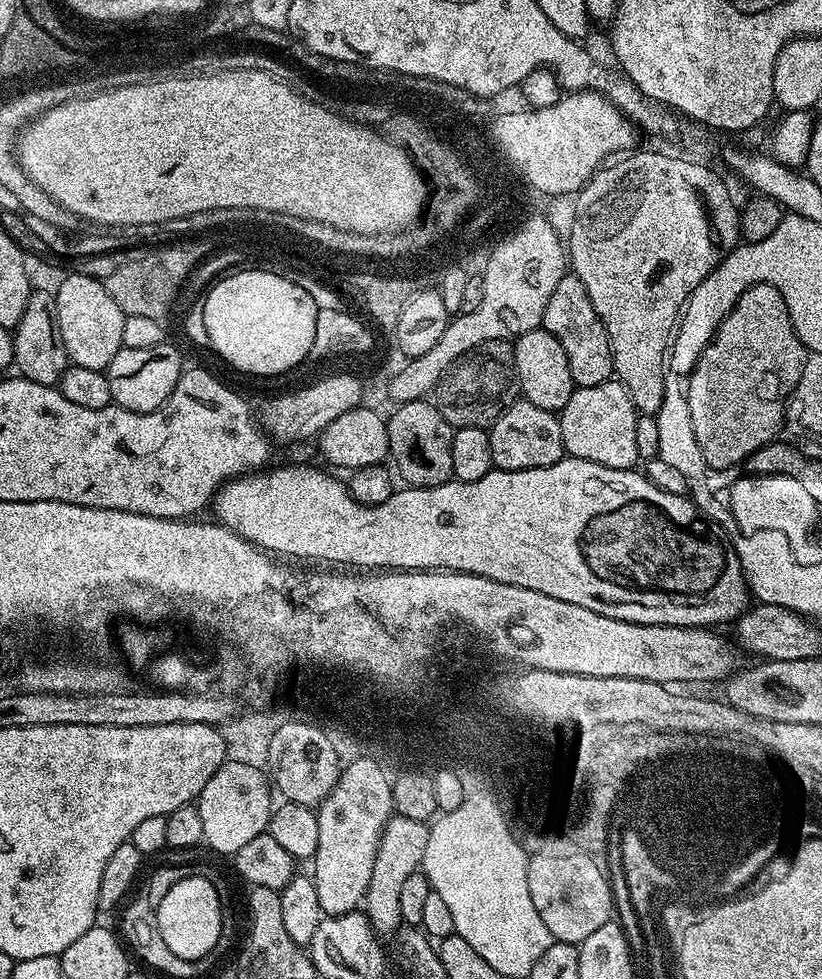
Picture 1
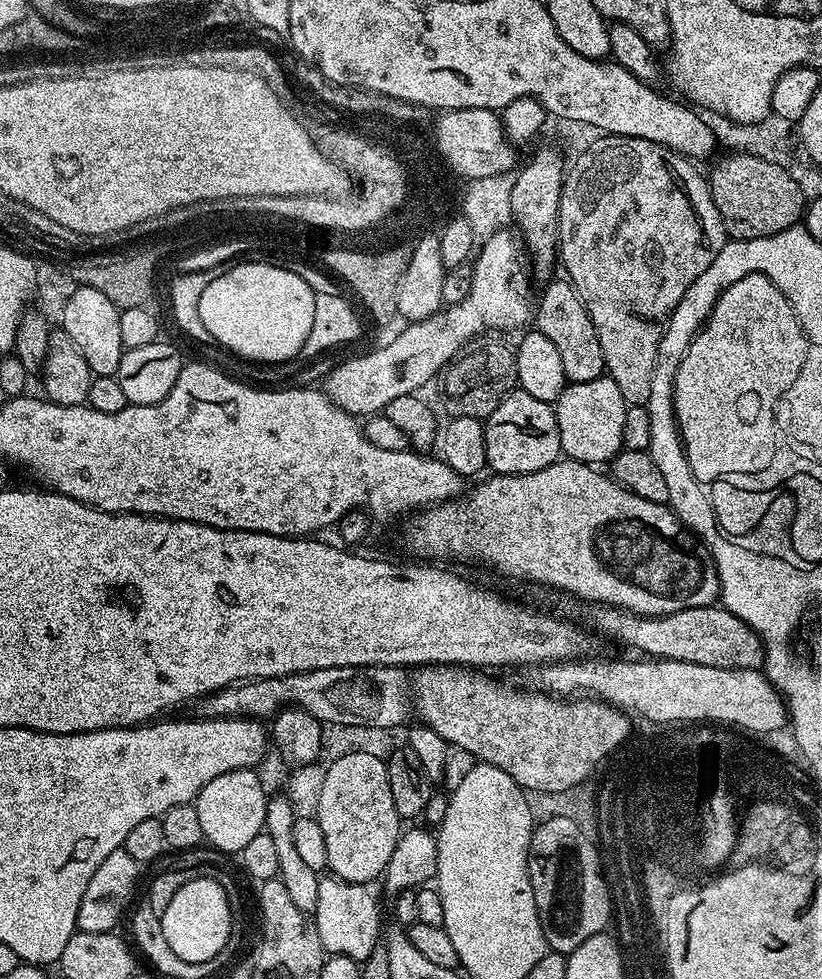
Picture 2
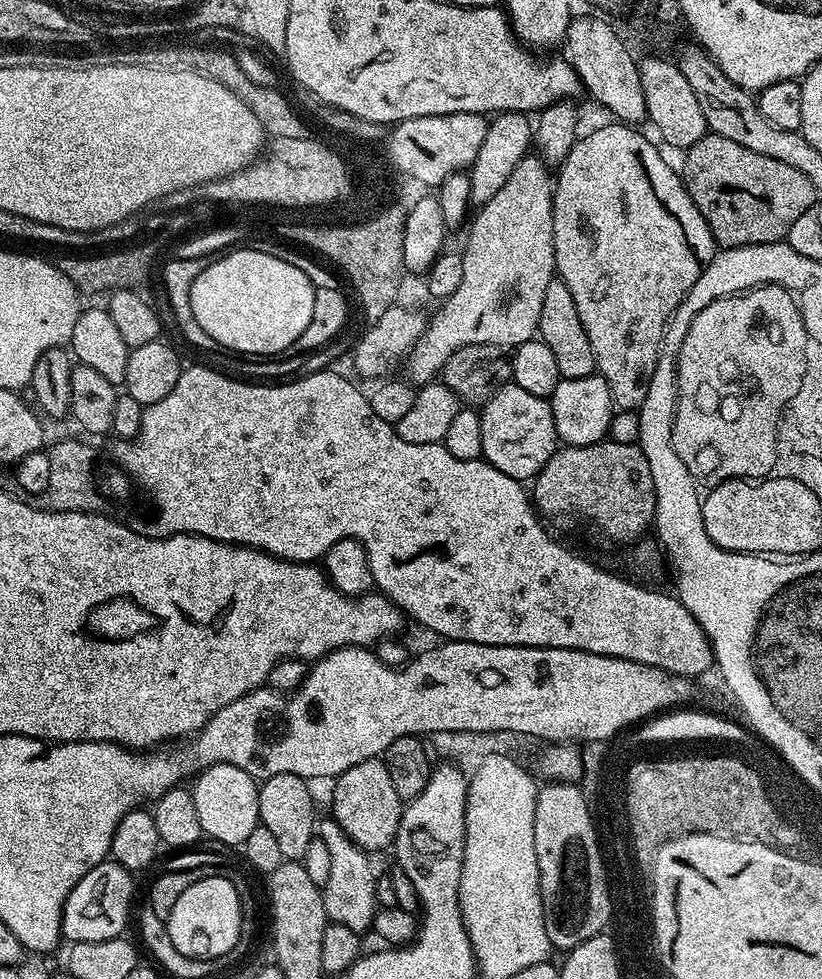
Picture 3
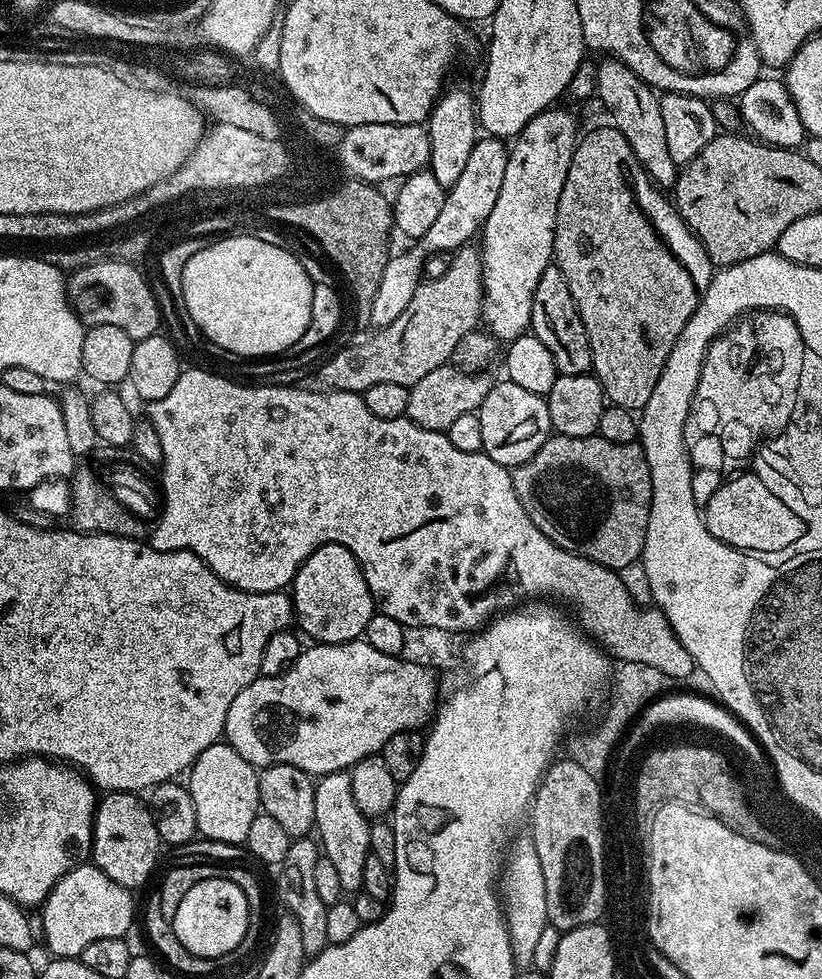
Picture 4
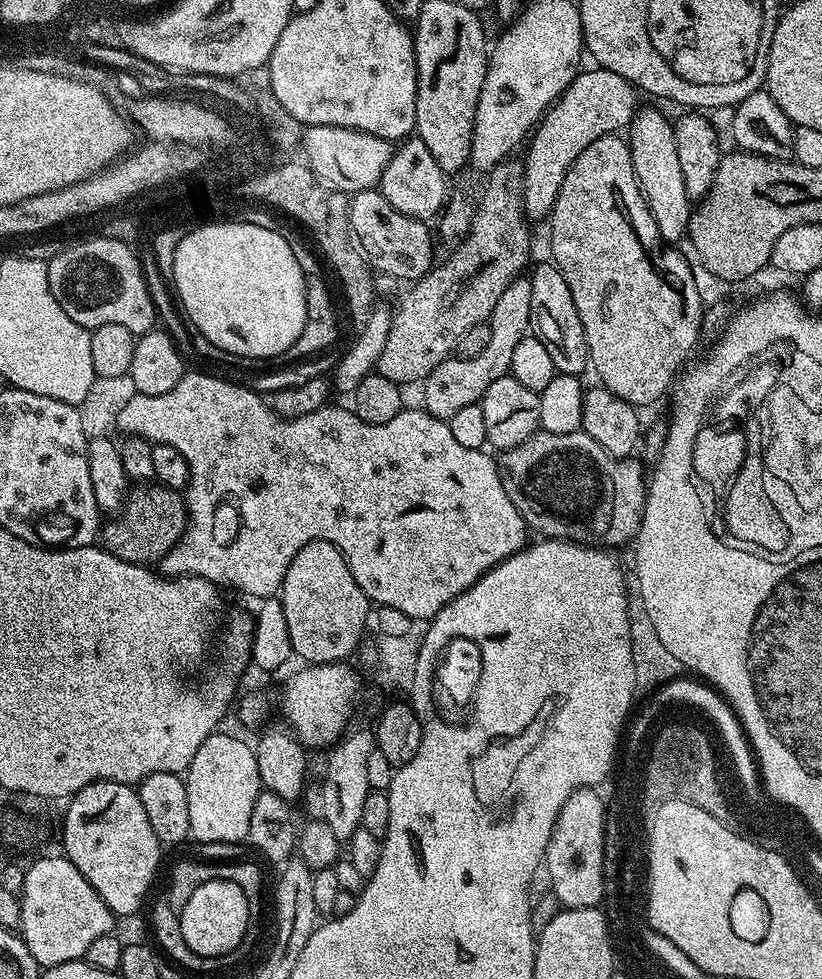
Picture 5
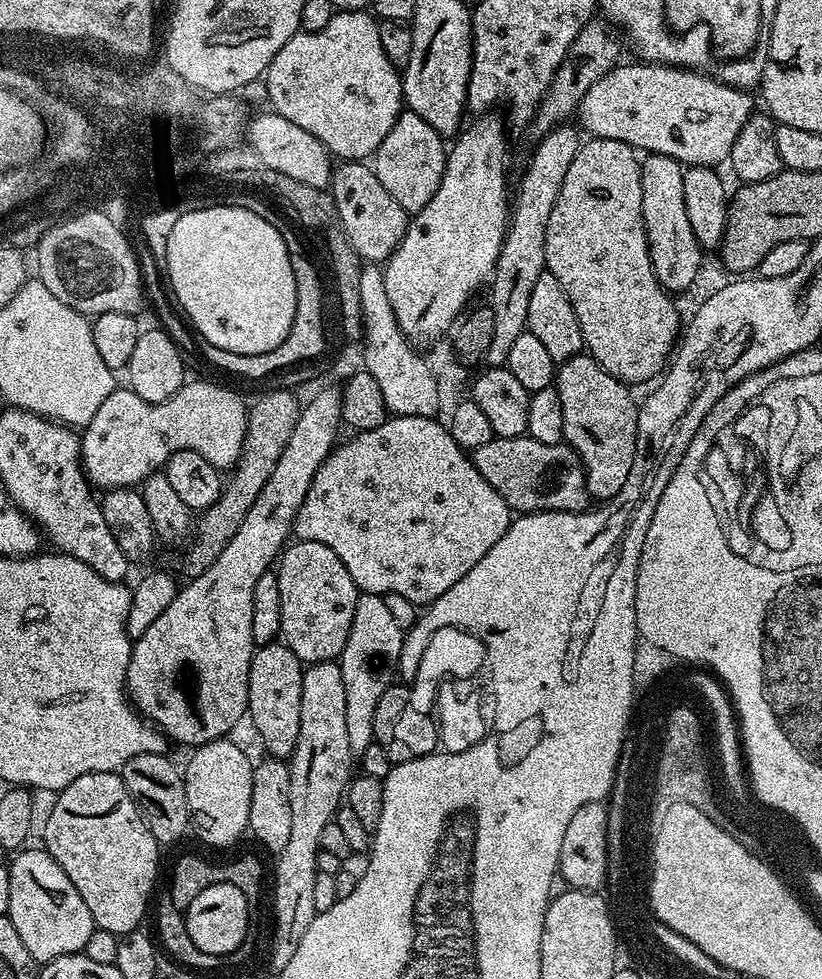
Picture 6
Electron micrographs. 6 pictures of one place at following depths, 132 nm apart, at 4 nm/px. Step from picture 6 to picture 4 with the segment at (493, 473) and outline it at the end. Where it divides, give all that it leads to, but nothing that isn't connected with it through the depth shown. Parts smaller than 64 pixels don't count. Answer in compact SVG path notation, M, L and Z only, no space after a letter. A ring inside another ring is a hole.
M553 434L534 458L511 469L511 474L514 494L518 494L518 502L522 502L522 510L526 510L530 522L562 550L613 570L630 566L643 557L652 509L652 471L639 443L619 444L598 434L586 438Z

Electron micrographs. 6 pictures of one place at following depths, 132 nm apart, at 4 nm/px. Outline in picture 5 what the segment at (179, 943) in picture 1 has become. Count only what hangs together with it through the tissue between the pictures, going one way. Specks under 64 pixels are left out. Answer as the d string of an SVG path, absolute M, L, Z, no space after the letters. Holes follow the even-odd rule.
M212 880L194 894L190 894L190 902L180 913L180 925L182 926L182 938L186 938L186 946L194 950L194 954L219 957L230 954L243 941L250 927L249 901L246 894L234 882L224 880Z

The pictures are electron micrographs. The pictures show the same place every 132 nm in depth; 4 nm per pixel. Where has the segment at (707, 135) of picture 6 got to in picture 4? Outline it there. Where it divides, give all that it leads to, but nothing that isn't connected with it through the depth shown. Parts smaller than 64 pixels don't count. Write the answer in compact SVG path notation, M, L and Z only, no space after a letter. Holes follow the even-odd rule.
M550 107L530 118L511 141L502 191L482 229L484 244L479 249L484 305L480 314L500 342L511 342L529 331L538 278L554 260L558 198L562 186L566 186L566 174L578 143L576 116L560 107Z

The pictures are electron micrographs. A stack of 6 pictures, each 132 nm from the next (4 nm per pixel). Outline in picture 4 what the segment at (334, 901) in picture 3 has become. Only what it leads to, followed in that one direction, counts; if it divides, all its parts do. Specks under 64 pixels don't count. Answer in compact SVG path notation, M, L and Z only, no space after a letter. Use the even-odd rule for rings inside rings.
M351 771L326 774L315 781L315 786L314 832L318 837L323 859L329 860L337 868L338 879L342 882L345 893L355 893L362 889L362 869L366 866L366 858L372 847L369 817L362 815L358 810L358 802L354 802Z

